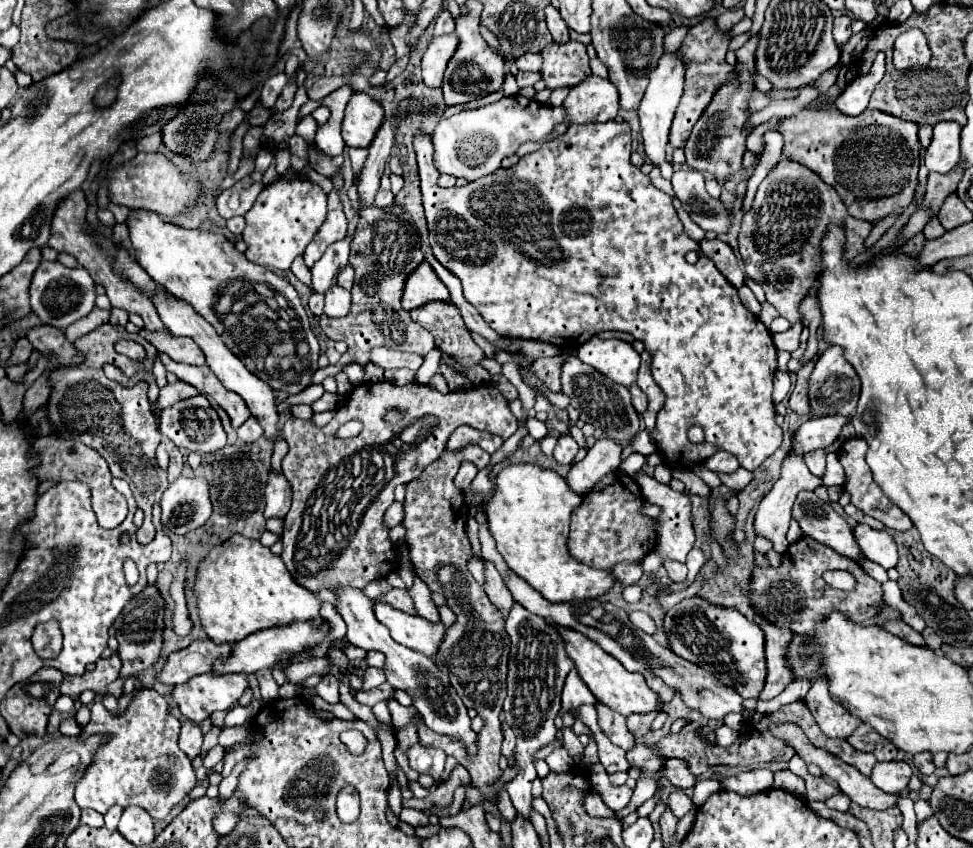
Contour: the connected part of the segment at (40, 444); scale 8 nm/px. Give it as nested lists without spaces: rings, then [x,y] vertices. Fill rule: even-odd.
[[[55,434],[51,436],[43,436],[37,438],[33,444],[33,452],[41,456],[41,464],[35,468],[35,474],[39,478],[39,482],[51,480],[51,482],[63,482],[63,480],[79,480],[85,482],[91,488],[93,494],[93,510],[97,514],[97,520],[103,528],[117,528],[125,516],[127,516],[127,500],[123,498],[123,494],[119,494],[113,486],[111,486],[111,472],[109,466],[105,462],[105,458],[87,448],[83,442],[79,440],[63,440]]]

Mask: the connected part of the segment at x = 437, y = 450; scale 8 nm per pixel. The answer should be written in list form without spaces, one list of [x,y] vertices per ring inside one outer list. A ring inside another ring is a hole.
[[[377,382],[377,384],[361,384],[353,390],[347,404],[343,404],[333,420],[319,428],[311,420],[289,418],[283,426],[283,438],[289,444],[289,452],[283,458],[283,474],[291,484],[293,504],[285,518],[283,530],[283,552],[281,558],[293,578],[311,592],[319,592],[319,588],[339,588],[339,586],[353,586],[365,588],[369,582],[385,578],[387,574],[395,572],[399,566],[397,560],[397,546],[389,540],[389,528],[385,526],[385,510],[395,500],[395,486],[407,484],[433,464],[439,454],[445,450],[447,438],[457,426],[471,426],[477,430],[485,430],[489,434],[501,436],[507,440],[517,430],[517,420],[509,410],[509,402],[503,398],[495,386],[473,386],[461,392],[447,392],[441,394],[433,386],[423,384],[407,384],[395,386],[391,382]],[[389,410],[403,412],[403,420],[397,424],[385,422],[385,414]],[[359,418],[365,428],[359,438],[351,438],[351,442],[343,442],[335,438],[335,430],[343,426],[343,422]]]

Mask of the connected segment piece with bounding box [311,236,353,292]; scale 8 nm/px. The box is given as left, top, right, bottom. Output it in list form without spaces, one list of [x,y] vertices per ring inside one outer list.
[[[345,236],[343,240],[331,244],[331,248],[325,250],[321,260],[311,268],[315,292],[327,292],[337,282],[337,274],[349,262],[349,244],[351,244],[351,240],[353,240],[351,236]]]

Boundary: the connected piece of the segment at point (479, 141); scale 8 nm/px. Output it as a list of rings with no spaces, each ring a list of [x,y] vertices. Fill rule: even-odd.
[[[519,94],[501,98],[499,102],[487,106],[461,110],[449,118],[443,118],[431,134],[431,142],[435,148],[435,168],[441,174],[451,174],[455,178],[473,182],[499,170],[501,160],[515,154],[521,144],[529,140],[545,140],[559,122],[565,122],[565,110],[561,106],[553,108]]]

